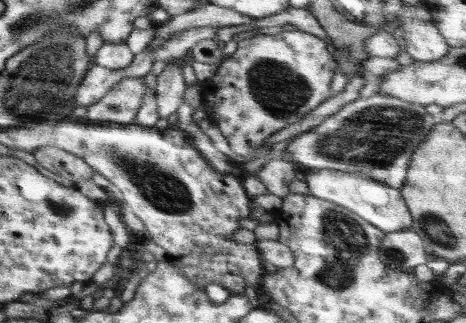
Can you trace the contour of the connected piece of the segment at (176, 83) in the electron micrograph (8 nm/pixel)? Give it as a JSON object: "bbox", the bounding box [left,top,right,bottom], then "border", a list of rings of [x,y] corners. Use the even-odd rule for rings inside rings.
{"bbox":[156,64,185,118],"border":[[[167,64],[157,76],[156,103],[158,104],[159,118],[167,118],[183,104],[185,85],[182,66]]]}

